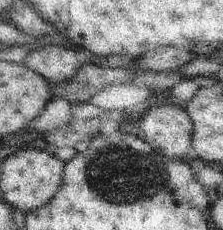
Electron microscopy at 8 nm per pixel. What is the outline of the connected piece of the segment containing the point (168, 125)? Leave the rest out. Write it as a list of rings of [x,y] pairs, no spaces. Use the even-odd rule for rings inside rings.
[[[154,104],[137,118],[136,134],[154,151],[169,159],[191,156],[192,120],[178,105]]]

